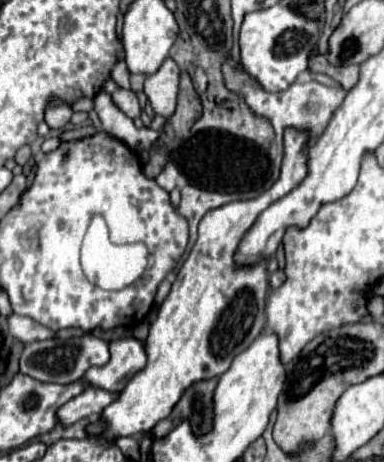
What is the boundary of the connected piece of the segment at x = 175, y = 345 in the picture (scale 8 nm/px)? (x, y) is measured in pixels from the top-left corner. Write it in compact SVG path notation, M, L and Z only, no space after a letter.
M286 130L284 162L278 182L258 198L230 202L228 206L220 206L220 210L210 210L202 218L198 240L182 264L168 298L158 308L158 316L144 340L148 356L144 370L140 370L100 414L100 420L106 424L104 438L108 438L110 444L122 436L152 432L156 422L168 418L190 384L224 374L232 358L260 336L266 324L266 262L252 266L252 270L236 270L234 252L248 226L304 178L306 162L304 134Z

